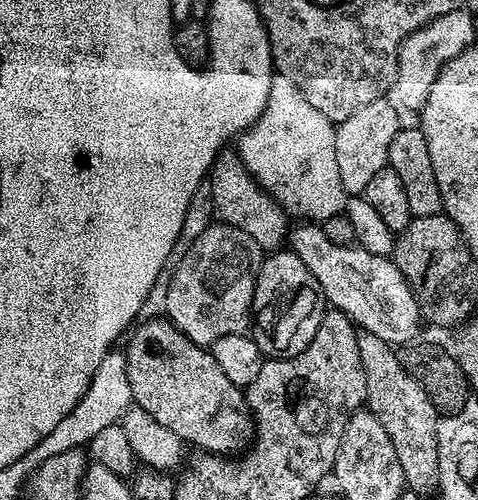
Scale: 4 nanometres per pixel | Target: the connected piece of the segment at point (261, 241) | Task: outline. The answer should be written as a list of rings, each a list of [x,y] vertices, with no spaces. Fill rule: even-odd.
[[[223,151],[214,162],[208,178],[213,194],[214,218],[219,223],[240,228],[268,252],[277,249],[285,241],[290,228],[286,212],[247,172],[246,166],[235,151]]]

